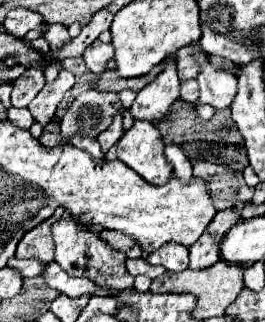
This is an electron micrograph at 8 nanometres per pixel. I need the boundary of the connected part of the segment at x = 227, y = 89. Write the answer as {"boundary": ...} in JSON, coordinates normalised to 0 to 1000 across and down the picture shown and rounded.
{"boundary":[[[747,130],[709,137],[709,149],[717,149],[725,180],[732,180],[740,199],[755,205],[755,224],[747,224],[747,242],[740,242],[747,261],[755,261],[755,304],[747,304],[747,317],[740,317],[732,329],[747,329],[747,323],[792,323],[792,329],[808,329],[808,335],[860,335],[860,329],[875,323],[875,298],[891,292],[891,236],[868,230],[868,224],[845,224],[845,217],[808,217],[808,211],[777,193],[777,168],[755,155]]]}

